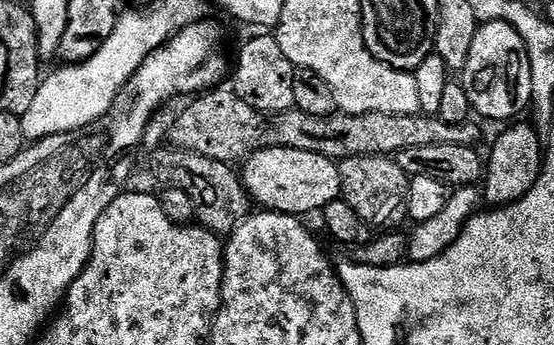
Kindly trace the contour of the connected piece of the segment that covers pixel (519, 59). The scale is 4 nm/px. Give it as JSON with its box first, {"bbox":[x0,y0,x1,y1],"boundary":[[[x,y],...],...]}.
{"bbox":[459,22,533,123],"boundary":[[[493,22],[487,23],[480,27],[479,33],[475,36],[474,43],[471,44],[471,56],[467,60],[467,64],[465,65],[465,69],[460,71],[459,81],[461,83],[462,88],[467,92],[467,100],[471,100],[471,104],[473,105],[474,111],[479,115],[482,114],[485,118],[494,118],[497,122],[505,122],[508,123],[510,120],[508,118],[513,118],[516,114],[521,114],[530,109],[533,93],[531,92],[531,64],[529,63],[529,57],[527,56],[527,48],[523,44],[523,40],[515,30],[515,28],[509,26],[505,22]]]}

